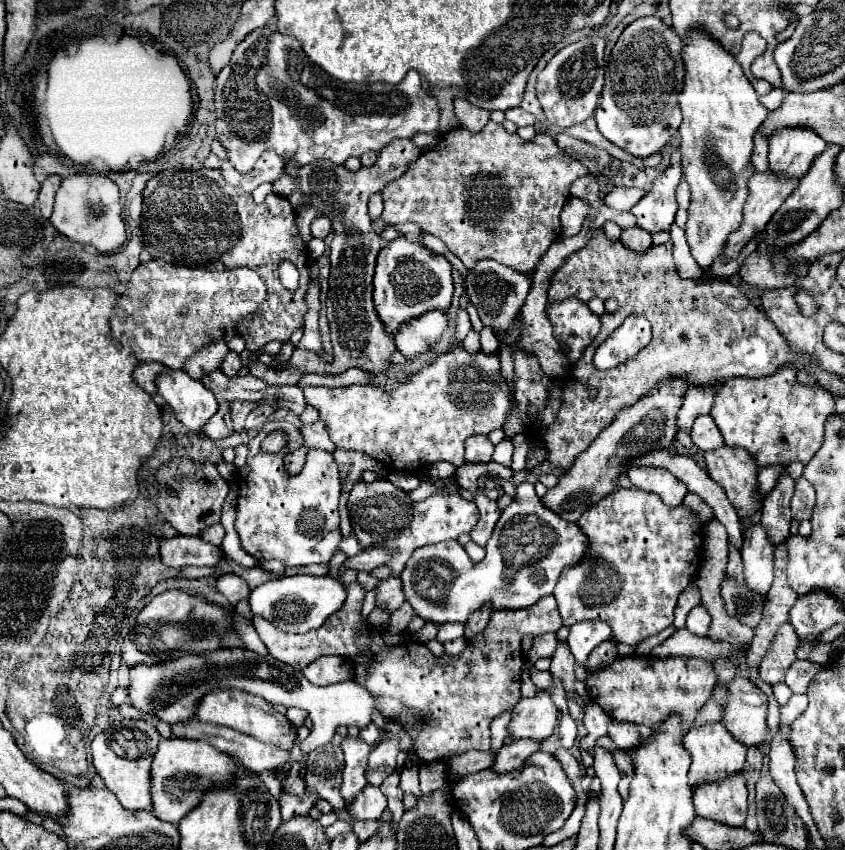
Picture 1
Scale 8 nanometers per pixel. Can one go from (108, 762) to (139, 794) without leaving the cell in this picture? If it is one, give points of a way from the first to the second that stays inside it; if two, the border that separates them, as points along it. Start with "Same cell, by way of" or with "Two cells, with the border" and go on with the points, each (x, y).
Same cell, by way of (128, 776)

